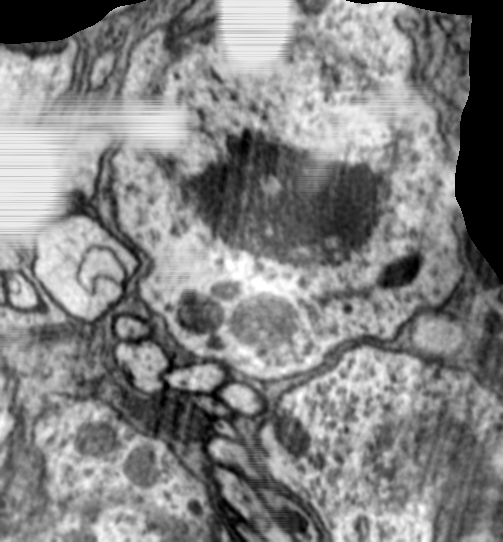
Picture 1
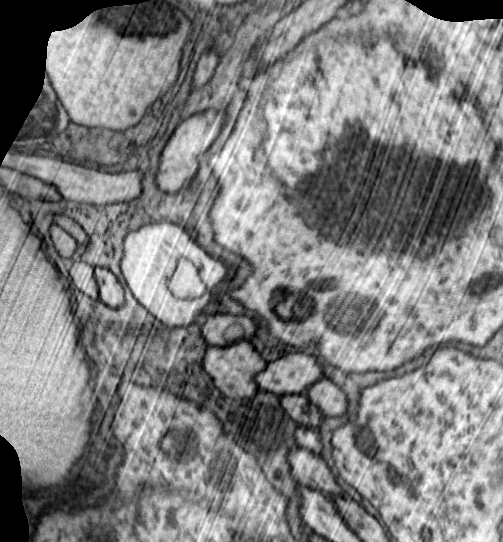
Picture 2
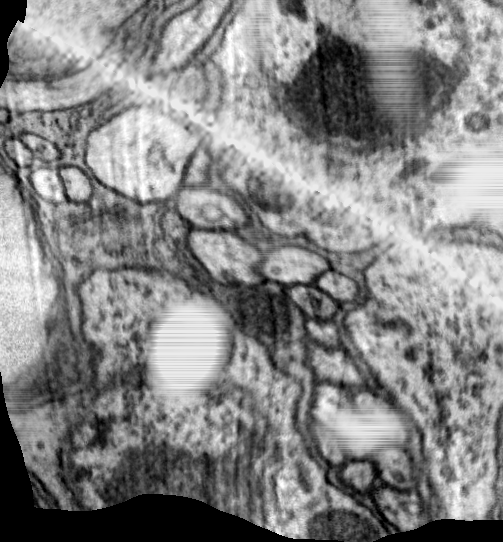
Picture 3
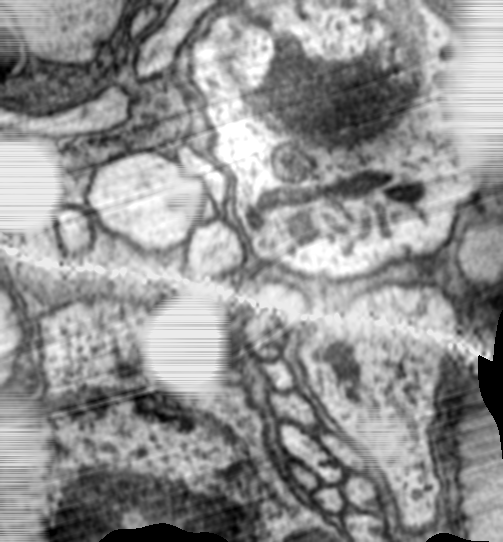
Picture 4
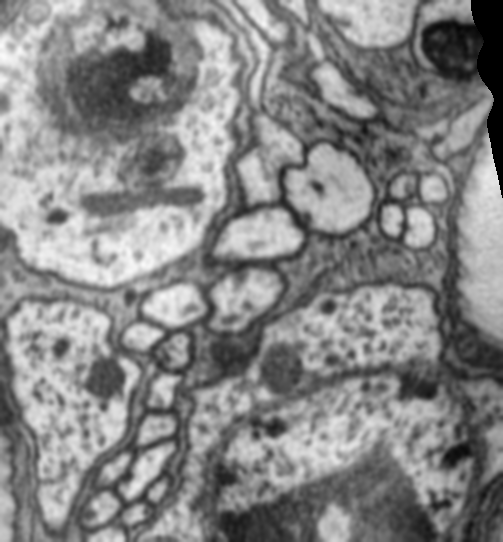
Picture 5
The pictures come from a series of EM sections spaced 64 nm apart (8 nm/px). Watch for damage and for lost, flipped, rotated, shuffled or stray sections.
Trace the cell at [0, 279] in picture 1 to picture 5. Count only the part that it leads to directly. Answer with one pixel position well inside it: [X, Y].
[421, 227]

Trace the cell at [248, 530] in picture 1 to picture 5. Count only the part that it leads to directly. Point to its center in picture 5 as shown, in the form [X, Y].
[159, 490]

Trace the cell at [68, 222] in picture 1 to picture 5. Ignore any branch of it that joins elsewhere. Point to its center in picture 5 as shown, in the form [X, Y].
[342, 185]

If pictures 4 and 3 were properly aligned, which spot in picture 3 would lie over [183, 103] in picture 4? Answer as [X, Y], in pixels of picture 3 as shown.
[216, 85]

